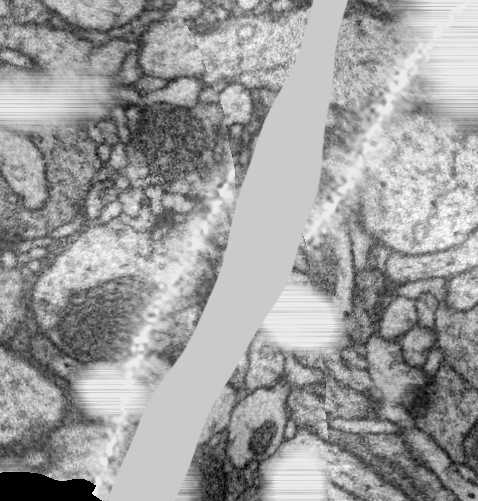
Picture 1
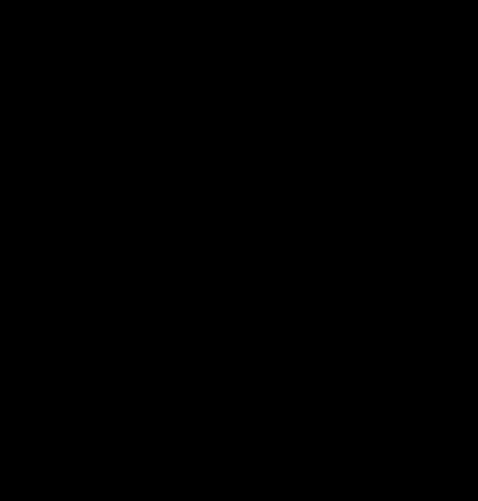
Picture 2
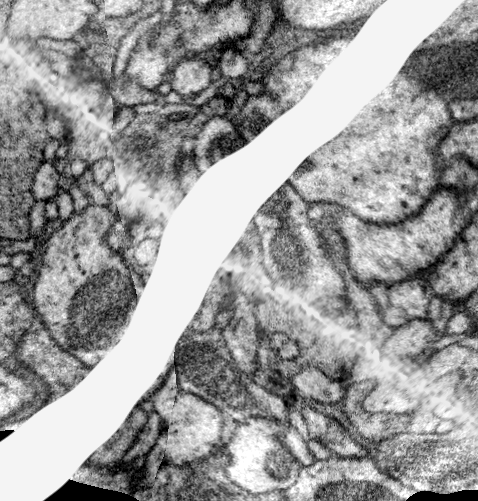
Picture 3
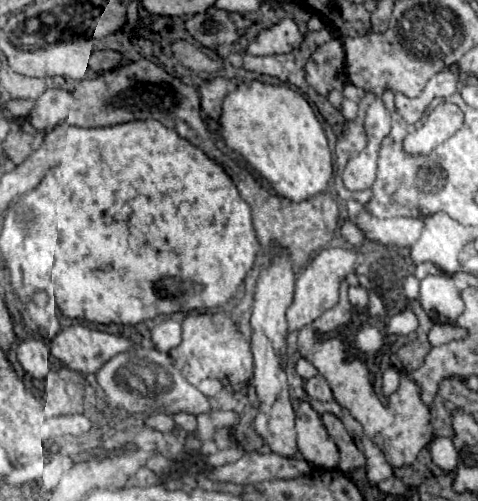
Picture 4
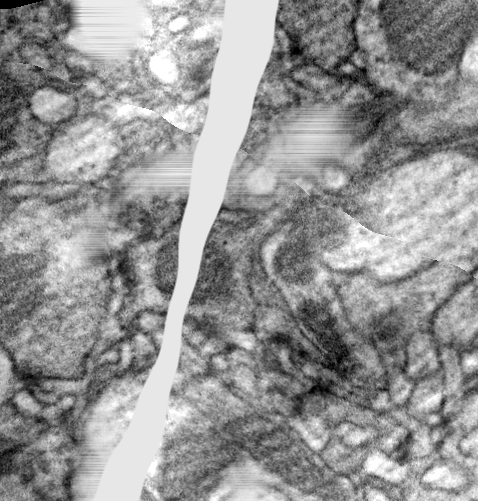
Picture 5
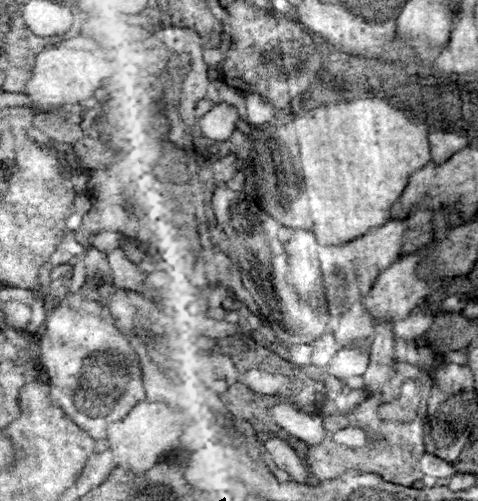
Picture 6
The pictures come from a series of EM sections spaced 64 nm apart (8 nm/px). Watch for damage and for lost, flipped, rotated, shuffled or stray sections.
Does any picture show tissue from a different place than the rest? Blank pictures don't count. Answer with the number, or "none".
4

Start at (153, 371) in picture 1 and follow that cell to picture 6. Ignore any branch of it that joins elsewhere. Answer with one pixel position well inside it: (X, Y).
(138, 442)

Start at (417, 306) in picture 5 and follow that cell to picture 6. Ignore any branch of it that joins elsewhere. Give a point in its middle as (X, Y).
(328, 279)

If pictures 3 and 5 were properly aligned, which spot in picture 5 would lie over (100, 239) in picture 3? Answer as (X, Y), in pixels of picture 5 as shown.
(189, 392)

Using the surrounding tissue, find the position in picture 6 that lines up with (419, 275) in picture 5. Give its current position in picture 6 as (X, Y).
(365, 240)

